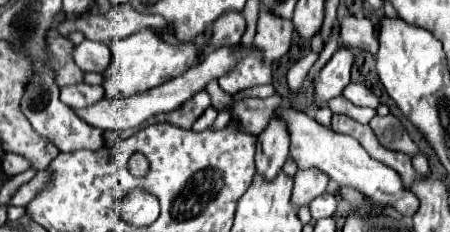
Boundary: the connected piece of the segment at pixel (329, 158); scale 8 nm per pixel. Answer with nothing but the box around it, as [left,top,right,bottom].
[282,108,420,216]

